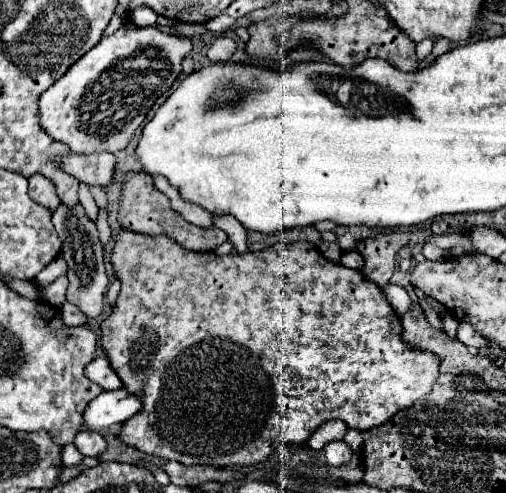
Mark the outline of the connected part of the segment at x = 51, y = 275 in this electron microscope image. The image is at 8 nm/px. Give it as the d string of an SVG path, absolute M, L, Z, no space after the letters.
M59 255L47 267L45 267L36 277L39 285L46 287L54 282L59 276L66 273L68 265L66 261Z

